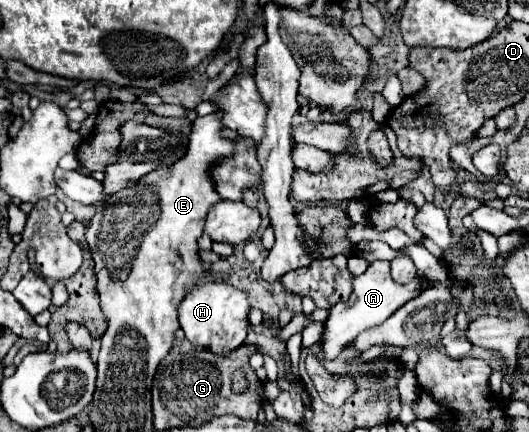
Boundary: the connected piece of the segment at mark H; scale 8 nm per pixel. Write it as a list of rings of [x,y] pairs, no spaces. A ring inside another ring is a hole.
[[[225,281],[197,283],[187,291],[183,301],[179,303],[179,325],[193,345],[211,349],[217,355],[229,355],[231,351],[241,347],[247,337],[249,309],[251,307],[247,295],[241,289]]]

